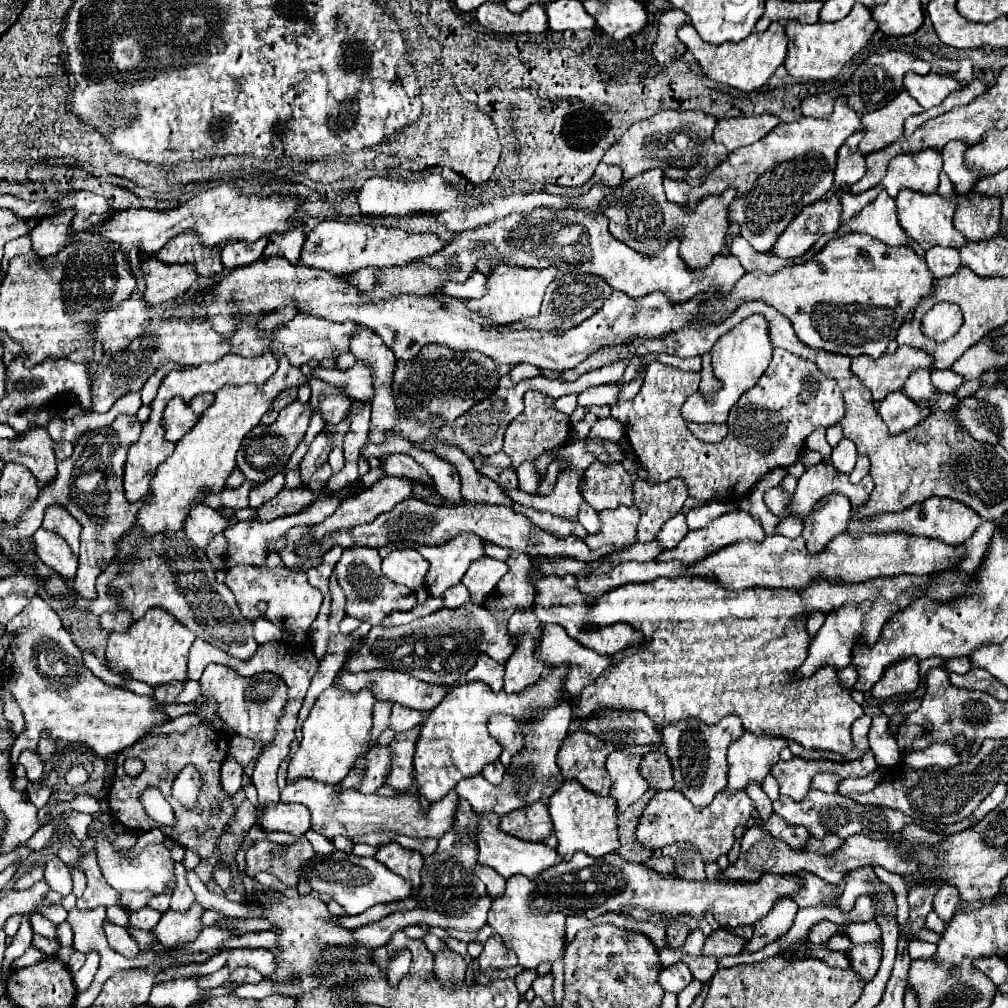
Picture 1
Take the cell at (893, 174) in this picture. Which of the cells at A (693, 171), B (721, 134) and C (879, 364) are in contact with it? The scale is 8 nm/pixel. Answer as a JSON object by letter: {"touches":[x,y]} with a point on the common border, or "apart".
{"A":"apart","B":"apart","C":"apart"}

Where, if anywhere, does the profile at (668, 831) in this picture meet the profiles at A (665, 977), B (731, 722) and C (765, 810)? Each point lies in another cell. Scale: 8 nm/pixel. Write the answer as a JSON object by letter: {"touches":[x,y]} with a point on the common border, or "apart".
{"A":"apart","B":{"touches":[690,800]},"C":{"touches":[750,798]}}

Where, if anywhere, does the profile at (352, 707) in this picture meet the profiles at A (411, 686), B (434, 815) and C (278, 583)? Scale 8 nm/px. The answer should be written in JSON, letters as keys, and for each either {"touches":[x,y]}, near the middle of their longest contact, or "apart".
{"A":{"touches":[357,690]},"B":{"touches":[313,780]},"C":"apart"}

